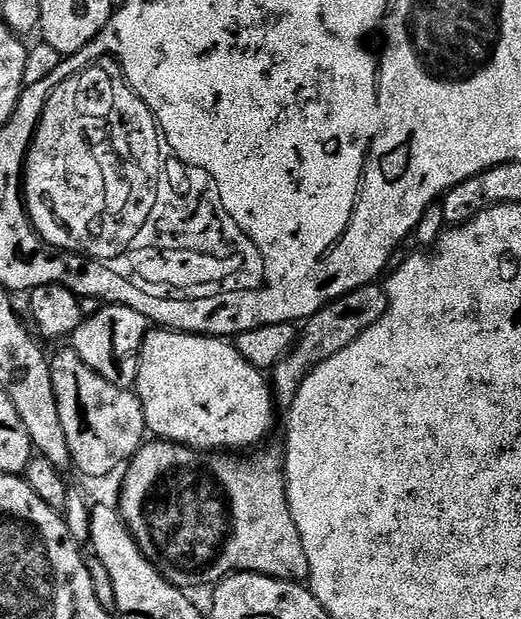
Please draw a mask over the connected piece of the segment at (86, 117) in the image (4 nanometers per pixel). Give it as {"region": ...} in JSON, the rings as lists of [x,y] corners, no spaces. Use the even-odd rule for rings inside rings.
{"region":[[[97,62],[50,93],[24,162],[22,177],[28,220],[41,240],[50,248],[101,262],[123,256],[147,216],[156,192],[156,132],[148,112],[121,83],[116,72],[118,67],[115,62]]]}

